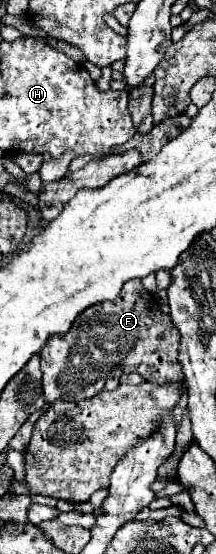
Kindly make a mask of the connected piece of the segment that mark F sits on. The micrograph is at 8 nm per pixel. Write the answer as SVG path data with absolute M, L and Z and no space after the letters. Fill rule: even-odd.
M140 279L126 281L122 287L122 293L118 295L118 301L102 301L102 305L92 305L90 309L82 311L82 317L74 321L70 327L70 333L66 337L50 337L46 343L46 351L40 353L42 373L44 373L44 397L46 403L54 403L58 399L66 401L80 401L90 399L98 395L110 377L120 377L124 373L138 373L146 381L154 383L170 383L170 381L182 381L182 369L176 359L178 351L178 331L170 323L170 317L160 311L158 301L154 295L150 295Z

